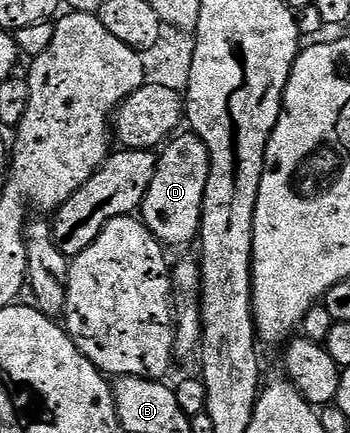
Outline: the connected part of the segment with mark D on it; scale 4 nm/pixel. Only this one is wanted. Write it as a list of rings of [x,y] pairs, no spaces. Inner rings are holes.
[[[185,130],[174,135],[160,149],[157,169],[151,178],[147,194],[141,200],[139,216],[150,234],[160,240],[162,245],[189,244],[198,239],[208,177],[209,151],[205,143],[198,136],[194,136],[192,131]]]

